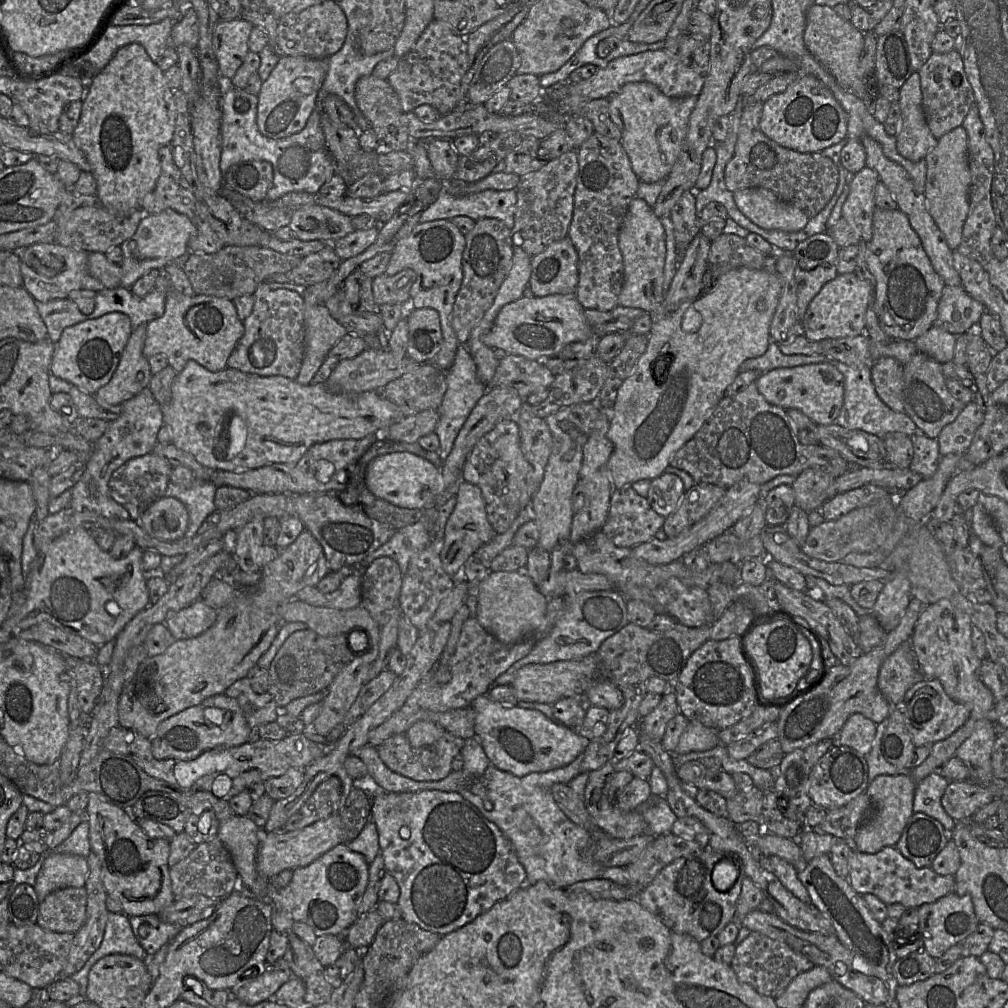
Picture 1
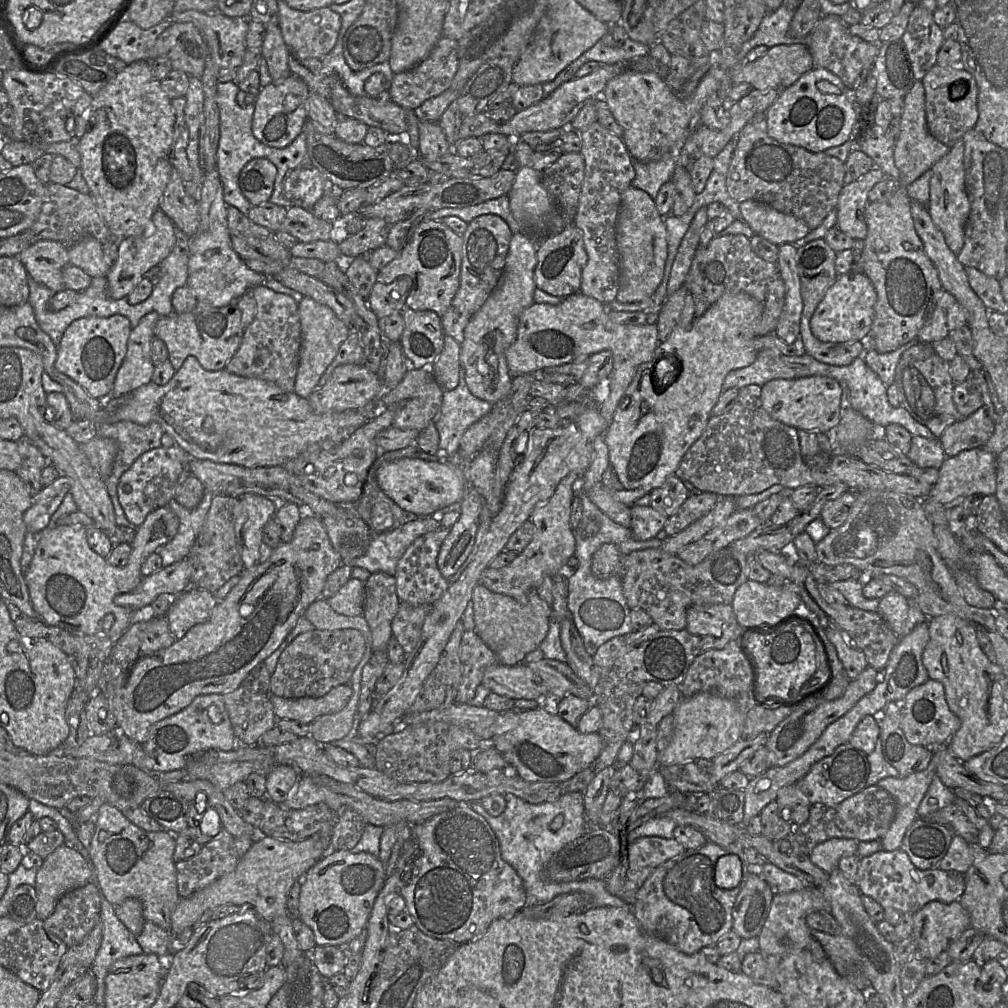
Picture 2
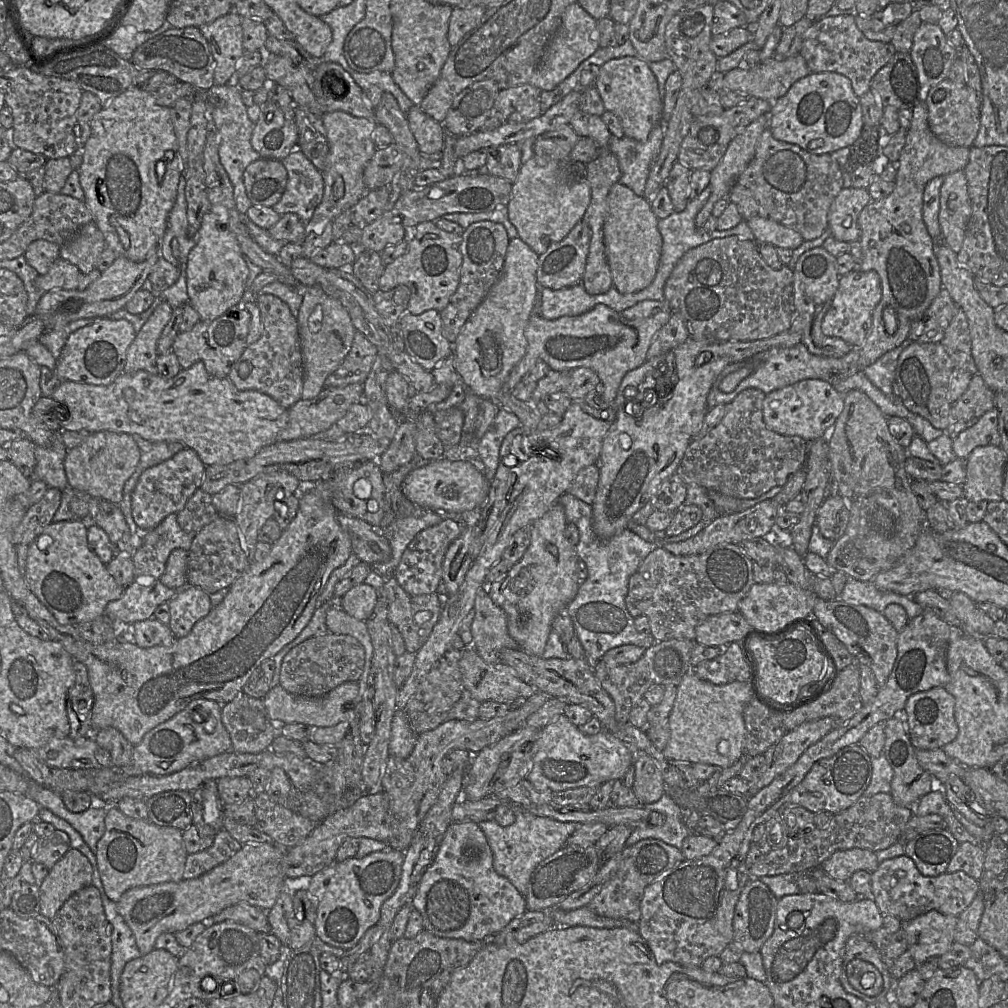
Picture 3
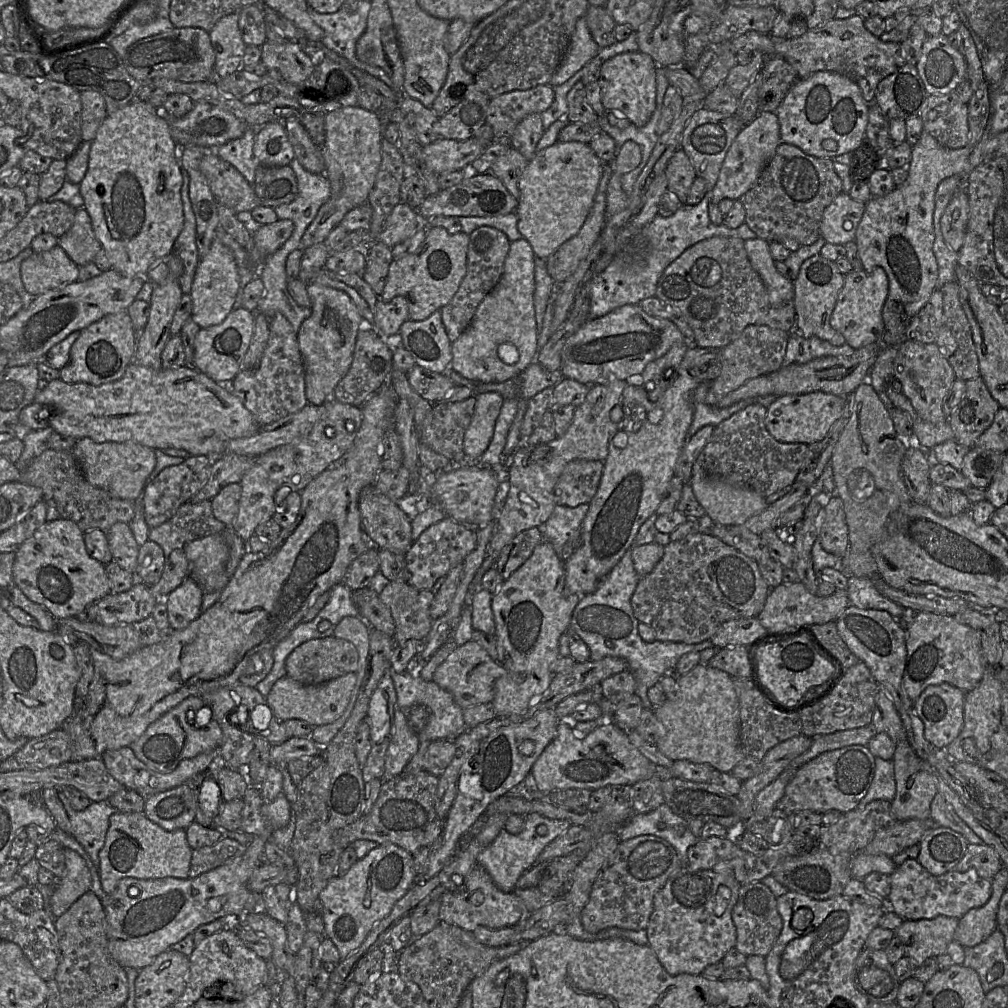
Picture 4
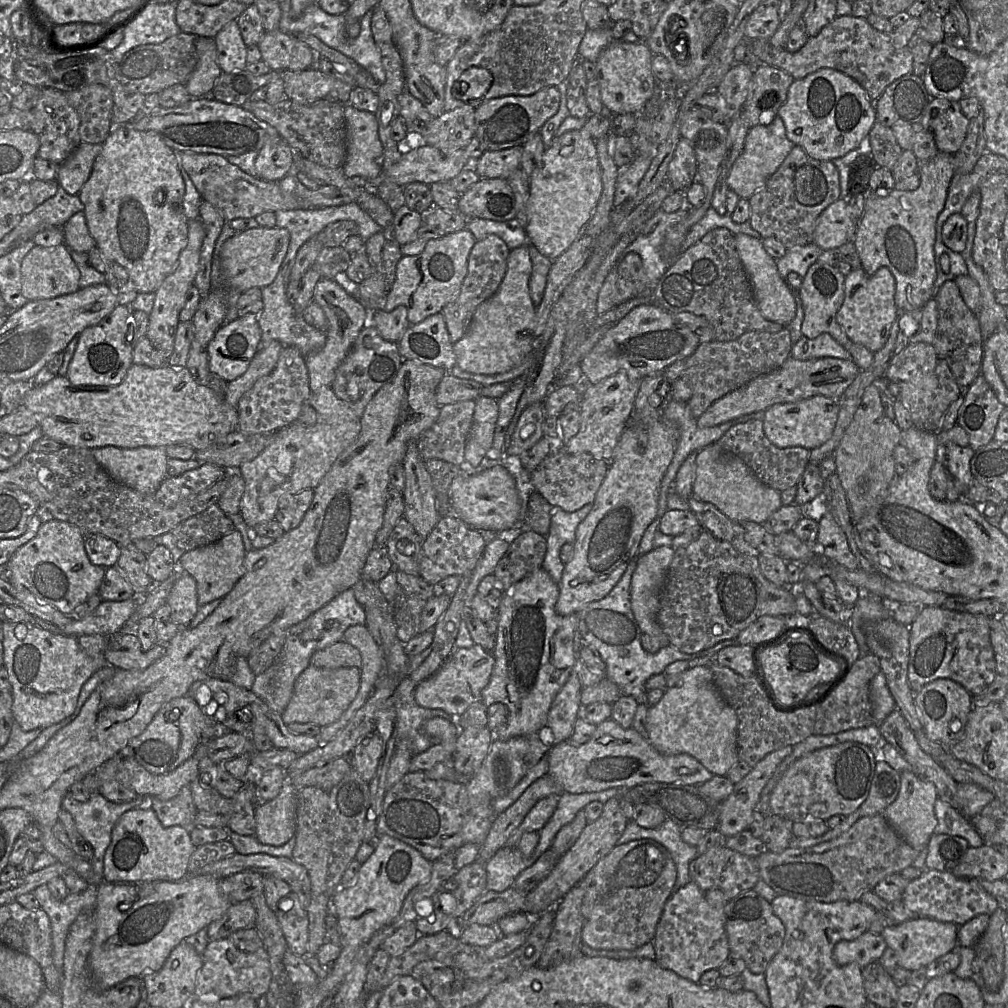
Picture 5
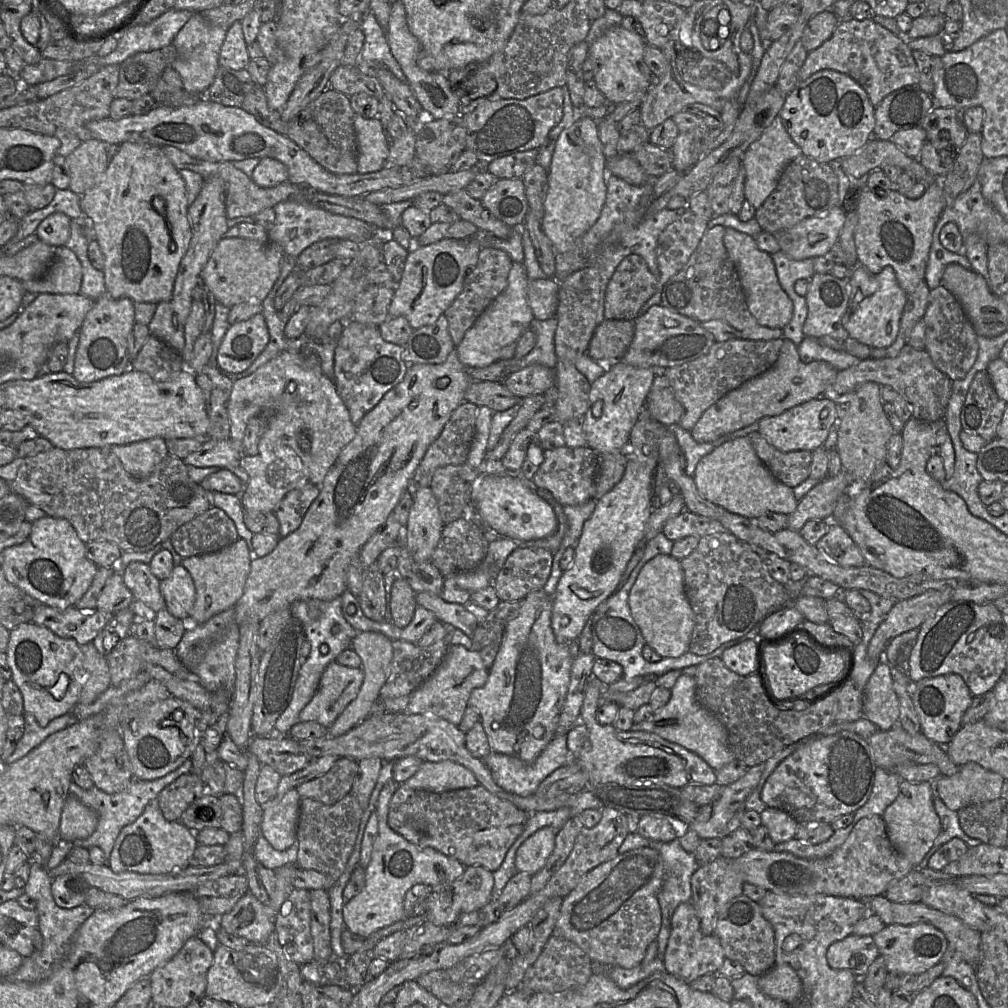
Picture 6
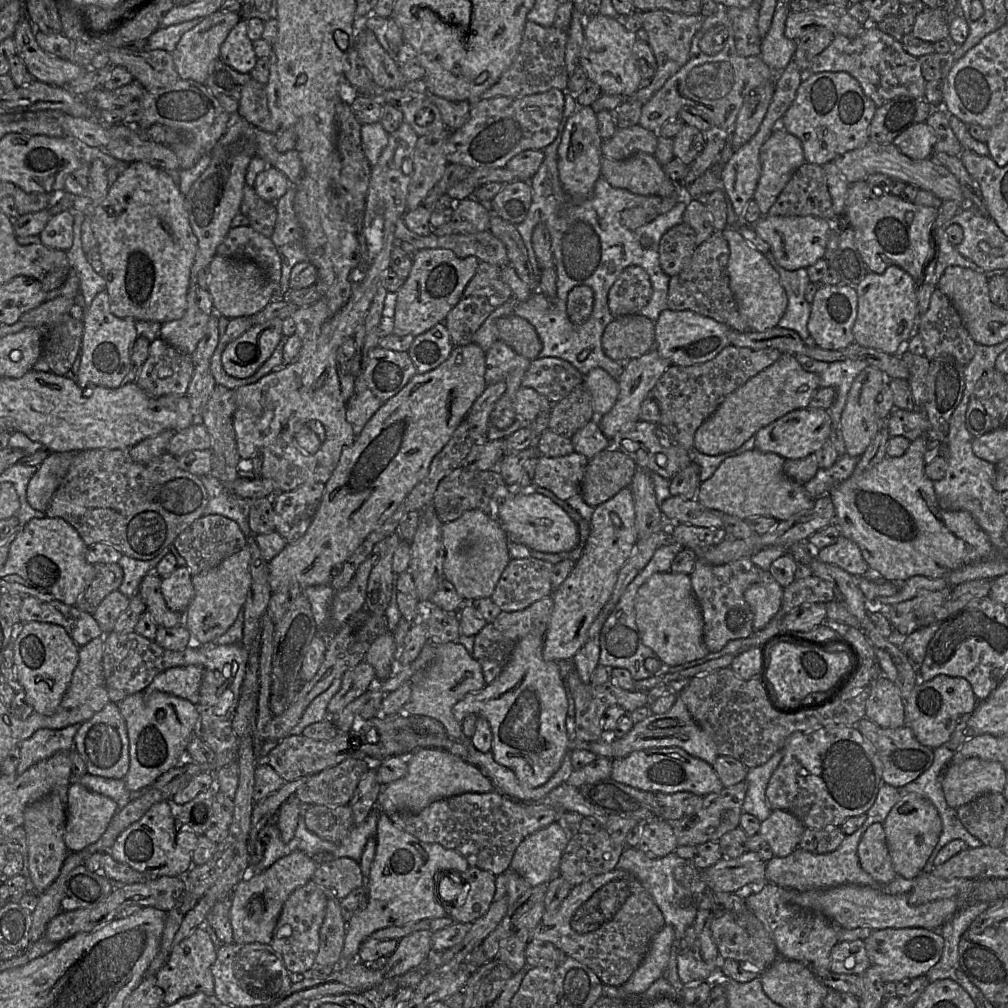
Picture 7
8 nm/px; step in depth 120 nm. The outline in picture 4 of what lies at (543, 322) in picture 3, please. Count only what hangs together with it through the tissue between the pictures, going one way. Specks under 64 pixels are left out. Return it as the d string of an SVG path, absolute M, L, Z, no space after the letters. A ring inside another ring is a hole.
M629 304L602 317L589 319L569 337L561 352L560 371L564 377L589 386L605 385L611 379L626 380L630 383L641 375L649 362L666 354L674 344L685 341L685 337L672 321L647 314L639 304ZM498 392L476 395L474 414L464 435L463 447L468 460L478 461L489 446L503 401Z

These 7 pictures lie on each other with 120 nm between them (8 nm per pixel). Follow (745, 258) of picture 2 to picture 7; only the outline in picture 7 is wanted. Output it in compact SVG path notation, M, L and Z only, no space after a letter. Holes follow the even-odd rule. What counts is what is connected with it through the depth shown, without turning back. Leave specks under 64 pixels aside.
M722 231L712 235L694 250L689 264L678 274L670 277L667 306L674 311L689 310L727 325L738 332L752 331L741 316L728 277L729 246Z

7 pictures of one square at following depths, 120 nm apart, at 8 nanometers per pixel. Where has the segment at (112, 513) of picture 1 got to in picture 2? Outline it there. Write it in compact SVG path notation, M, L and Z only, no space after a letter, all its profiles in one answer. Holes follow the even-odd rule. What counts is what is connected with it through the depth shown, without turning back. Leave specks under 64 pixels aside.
M121 421L100 423L98 425L98 436L114 439L118 444L118 452L111 474L105 480L105 486L113 504L118 526L132 526L118 499L117 486L119 479L140 455L151 449L162 447L161 437L163 434L164 430L157 422L140 425L130 421Z

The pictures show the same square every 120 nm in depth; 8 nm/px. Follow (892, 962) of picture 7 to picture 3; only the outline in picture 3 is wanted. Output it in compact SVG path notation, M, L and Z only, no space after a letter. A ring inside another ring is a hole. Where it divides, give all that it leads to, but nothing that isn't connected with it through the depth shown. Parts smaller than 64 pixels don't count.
M937 910L903 922L908 950L917 965L929 957L940 957L950 949L955 941L957 924L958 916L946 915Z

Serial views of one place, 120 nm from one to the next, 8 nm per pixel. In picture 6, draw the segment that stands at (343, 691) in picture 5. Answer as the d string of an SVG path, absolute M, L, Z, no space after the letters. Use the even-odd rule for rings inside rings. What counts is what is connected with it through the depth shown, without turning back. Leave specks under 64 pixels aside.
M331 662L323 671L309 703L299 714L299 722L314 721L327 728L357 697L364 681L361 668Z

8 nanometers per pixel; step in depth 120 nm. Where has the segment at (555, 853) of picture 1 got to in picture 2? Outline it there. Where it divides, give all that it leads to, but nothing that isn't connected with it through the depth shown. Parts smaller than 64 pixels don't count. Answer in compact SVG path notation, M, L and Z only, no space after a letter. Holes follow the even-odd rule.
M578 791L562 793L555 802L544 802L531 804L512 794L504 795L506 808L497 817L489 815L481 806L479 801L469 802L473 811L481 815L491 826L496 834L501 855L504 861L511 865L523 881L523 885L528 896L529 903L546 903L562 893L581 892L591 897L592 907L612 906L633 911L633 905L629 905L621 898L611 894L606 888L606 880L602 878L587 878L580 881L546 884L541 879L541 871L549 859L565 847L576 840L587 830L587 820L585 815L583 794ZM561 815L563 817L562 826L553 831L551 823L553 819Z

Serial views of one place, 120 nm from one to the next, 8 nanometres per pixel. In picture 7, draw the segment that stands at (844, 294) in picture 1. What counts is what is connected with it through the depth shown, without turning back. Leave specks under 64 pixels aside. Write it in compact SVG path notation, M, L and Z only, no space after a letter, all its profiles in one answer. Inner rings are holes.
M890 265L881 273L869 272L855 287L857 317L853 325L854 340L860 346L889 355L907 349L907 342L917 333L918 307L914 279L902 268Z

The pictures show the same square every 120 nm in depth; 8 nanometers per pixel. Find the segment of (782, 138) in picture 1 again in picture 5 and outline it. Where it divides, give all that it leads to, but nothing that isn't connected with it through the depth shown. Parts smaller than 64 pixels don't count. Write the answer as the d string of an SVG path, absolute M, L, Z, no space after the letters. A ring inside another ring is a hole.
M831 68L819 69L794 80L787 99L777 116L784 123L786 136L816 160L832 161L862 149L876 122L874 103L866 91L851 77Z

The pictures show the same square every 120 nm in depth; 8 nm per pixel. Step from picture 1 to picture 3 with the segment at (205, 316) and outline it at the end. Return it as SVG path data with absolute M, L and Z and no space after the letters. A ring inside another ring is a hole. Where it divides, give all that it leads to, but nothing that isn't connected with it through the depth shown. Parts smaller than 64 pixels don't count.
M237 305L214 320L200 320L190 331L179 332L172 344L171 351L177 356L182 369L187 369L201 361L209 375L225 378L247 347L250 321L250 313L244 306Z

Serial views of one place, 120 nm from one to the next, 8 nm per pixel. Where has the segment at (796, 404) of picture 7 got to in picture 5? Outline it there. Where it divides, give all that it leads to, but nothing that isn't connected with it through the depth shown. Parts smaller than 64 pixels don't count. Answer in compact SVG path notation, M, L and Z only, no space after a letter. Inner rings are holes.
M789 356L778 369L756 377L712 403L697 419L697 425L700 428L717 426L746 414L765 411L775 404L797 402L816 395L837 399L859 372L860 369L852 359L826 357L803 361Z

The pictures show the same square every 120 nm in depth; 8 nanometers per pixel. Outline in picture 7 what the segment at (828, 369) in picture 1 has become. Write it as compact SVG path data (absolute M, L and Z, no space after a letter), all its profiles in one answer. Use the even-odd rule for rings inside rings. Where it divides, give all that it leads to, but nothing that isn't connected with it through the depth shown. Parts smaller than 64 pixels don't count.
M802 408L793 410L755 434L755 448L778 454L784 459L800 459L814 454L829 439L831 417L827 409Z

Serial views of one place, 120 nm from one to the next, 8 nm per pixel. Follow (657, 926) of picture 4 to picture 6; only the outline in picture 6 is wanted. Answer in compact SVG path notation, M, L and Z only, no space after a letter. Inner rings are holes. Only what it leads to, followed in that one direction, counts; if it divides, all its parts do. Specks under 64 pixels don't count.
M692 903L678 905L671 917L671 930L663 959L665 971L690 984L706 974L716 976L724 960L724 951L716 935L706 936L701 932L700 920Z

